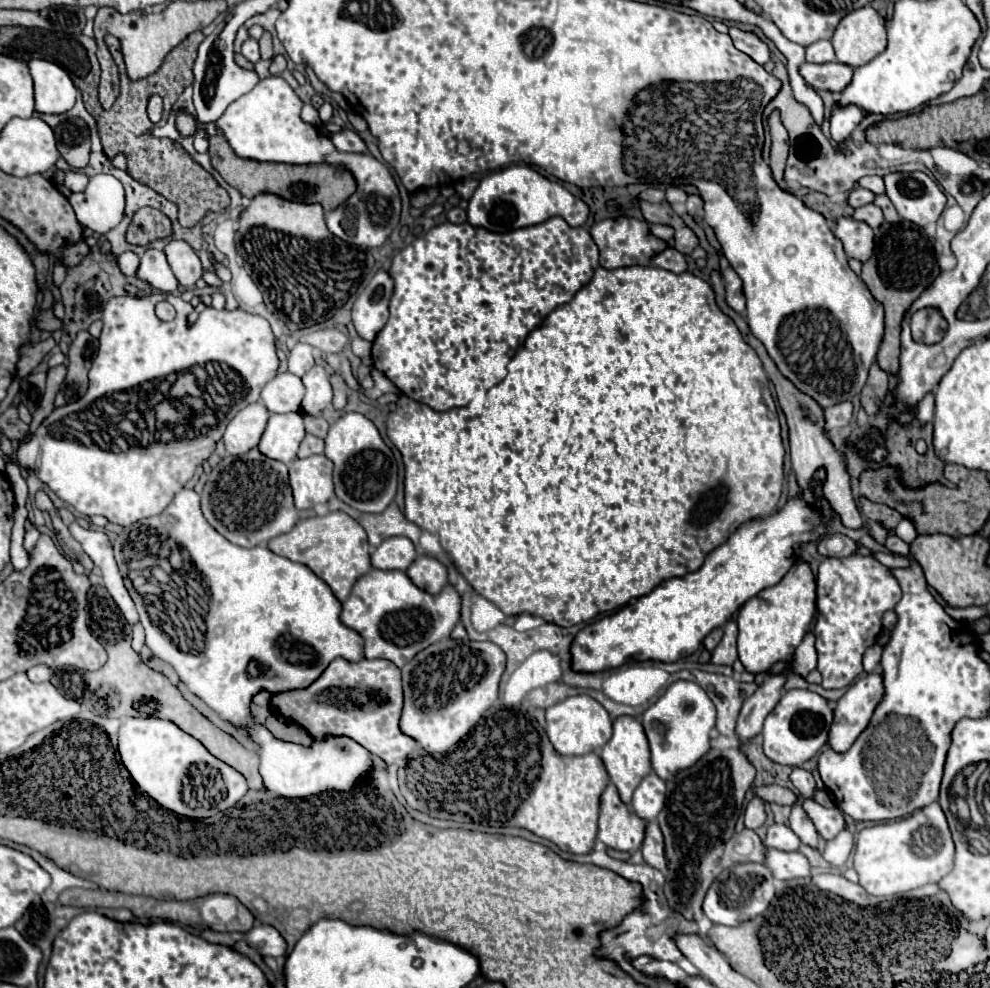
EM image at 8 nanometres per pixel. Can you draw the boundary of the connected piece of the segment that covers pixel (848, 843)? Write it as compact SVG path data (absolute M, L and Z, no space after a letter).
M843 829L833 841L827 841L823 857L833 867L841 867L841 865L845 865L851 849L853 849L853 833L849 829Z

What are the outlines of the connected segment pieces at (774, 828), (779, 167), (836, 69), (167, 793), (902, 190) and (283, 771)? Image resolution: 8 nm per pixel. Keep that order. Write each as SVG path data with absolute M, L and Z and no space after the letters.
M775 823L775 825L771 825L767 829L767 837L765 837L763 845L779 849L779 851L797 851L801 841L799 841L799 837L787 825Z
M773 113L769 117L769 131L771 131L771 139L773 139L773 145L771 145L771 171L773 171L773 179L777 181L777 185L781 189L789 189L787 181L783 177L785 163L787 163L787 153L789 153L789 137L787 137L787 131L781 125L777 113Z
M839 61L821 63L821 65L803 63L799 73L807 81L807 85L811 85L813 89L827 89L827 91L833 91L833 93L841 93L851 83L853 67L843 65Z
M127 719L119 729L119 755L141 791L161 807L191 819L213 817L233 807L245 793L245 777L231 765L215 759L195 737L165 719Z
M921 171L889 173L883 179L887 197L905 221L911 221L919 227L937 221L947 199L929 175Z
M263 725L249 727L253 741L261 745L261 767L265 789L279 797L309 797L327 789L349 791L365 773L371 769L371 753L349 737L327 737L325 741L313 741L311 747L301 747L293 743L283 743L275 739Z

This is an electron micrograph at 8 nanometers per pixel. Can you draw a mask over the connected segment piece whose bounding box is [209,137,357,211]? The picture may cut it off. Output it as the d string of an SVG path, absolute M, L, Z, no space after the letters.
M209 137L209 157L213 167L221 173L221 177L239 189L245 197L255 197L261 191L275 193L289 201L299 203L321 203L325 211L335 209L347 197L351 197L357 189L355 177L343 165L329 165L329 163L313 163L313 165L287 165L287 163L261 163L261 161L247 161L243 157L235 157L231 147L227 145L225 137Z

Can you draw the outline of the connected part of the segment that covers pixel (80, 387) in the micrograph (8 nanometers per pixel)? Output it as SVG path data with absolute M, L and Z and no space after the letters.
M89 331L77 333L77 337L73 339L73 343L69 345L69 351L67 351L67 377L65 377L61 391L57 393L57 399L55 399L57 407L71 403L85 395L87 371L97 353L97 347L99 347L99 341L95 337L91 337Z

